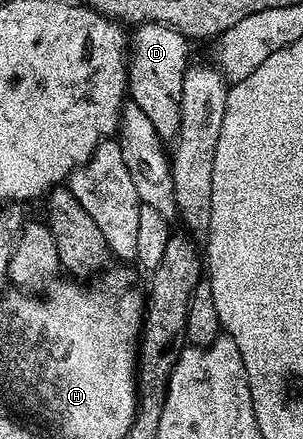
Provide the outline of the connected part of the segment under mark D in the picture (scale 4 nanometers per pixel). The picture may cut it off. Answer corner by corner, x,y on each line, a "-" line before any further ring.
156,21
143,22
129,37
127,88
130,100
145,111
157,135
164,139
174,139
181,123
181,83
185,83
189,64
187,46
187,38

